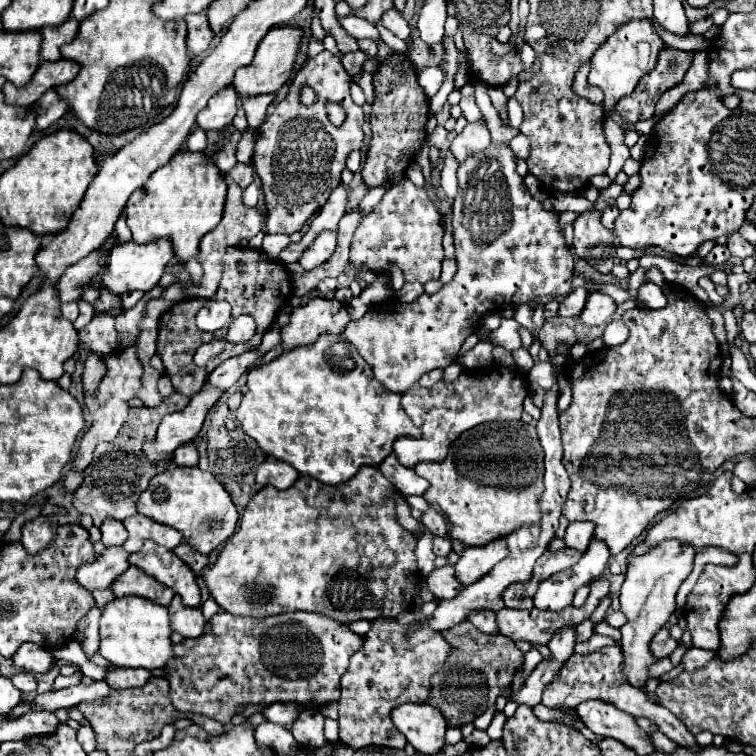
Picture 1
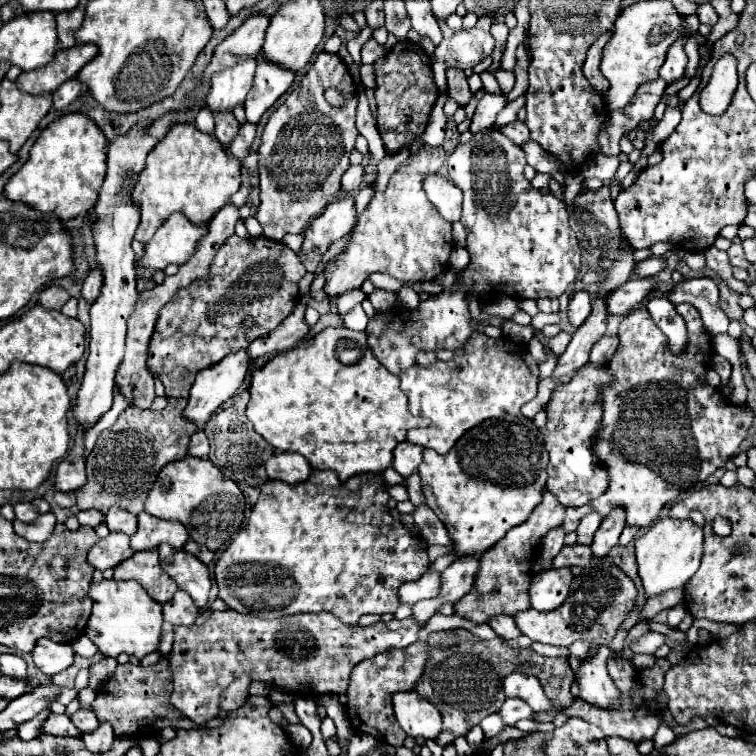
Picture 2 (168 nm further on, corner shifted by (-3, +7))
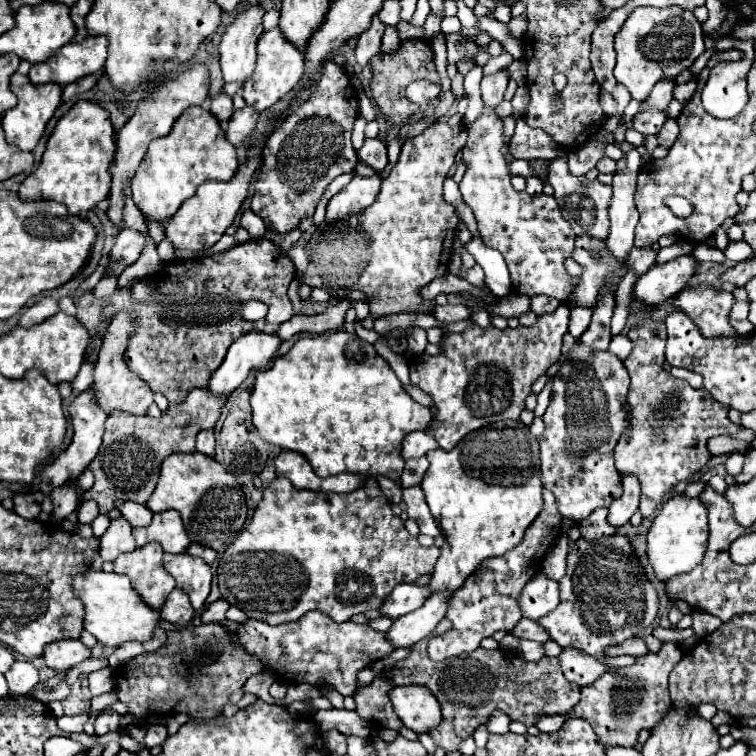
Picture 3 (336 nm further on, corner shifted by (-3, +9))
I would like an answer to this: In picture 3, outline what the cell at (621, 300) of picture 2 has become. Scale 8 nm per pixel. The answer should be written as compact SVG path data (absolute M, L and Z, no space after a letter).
M680 256L662 266L652 266L642 274L634 286L634 300L642 304L662 304L678 294L690 276L696 272L698 262L692 256Z

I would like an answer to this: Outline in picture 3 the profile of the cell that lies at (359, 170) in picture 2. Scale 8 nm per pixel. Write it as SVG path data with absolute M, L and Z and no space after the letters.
M366 140L364 146L358 150L358 164L366 164L370 168L374 168L376 172L380 172L388 162L386 156L386 146L380 140Z

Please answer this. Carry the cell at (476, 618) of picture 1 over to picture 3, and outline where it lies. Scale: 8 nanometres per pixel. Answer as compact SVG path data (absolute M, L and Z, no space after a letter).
M522 618L522 620L514 626L514 630L512 630L510 634L518 636L518 638L526 638L526 640L536 640L536 642L546 642L546 640L548 640L546 630L544 630L542 626L538 626L538 624L536 624L534 620L530 620L530 618Z

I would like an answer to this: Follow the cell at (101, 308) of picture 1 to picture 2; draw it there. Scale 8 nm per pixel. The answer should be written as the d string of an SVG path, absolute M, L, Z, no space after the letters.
M146 118L130 132L118 136L108 146L108 170L106 180L100 188L100 198L94 208L96 220L94 220L94 242L98 250L98 268L104 272L104 286L98 296L98 300L92 304L90 316L90 344L88 344L88 360L86 360L86 372L82 378L82 386L78 390L76 406L72 408L72 416L78 420L82 430L90 430L98 424L98 420L110 410L114 400L114 376L116 368L122 362L124 356L124 338L126 338L126 320L134 308L134 298L138 298L136 292L136 256L132 250L132 238L140 222L140 210L138 204L132 198L132 190L138 182L140 172L146 168L146 156L148 152L160 142L160 138L154 138L146 134L154 120Z

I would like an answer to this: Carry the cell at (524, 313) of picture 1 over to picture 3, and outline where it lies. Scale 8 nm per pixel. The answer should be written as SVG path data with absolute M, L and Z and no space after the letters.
M434 306L434 310L430 310L430 314L438 320L438 322L458 322L464 318L472 316L472 310L466 306Z

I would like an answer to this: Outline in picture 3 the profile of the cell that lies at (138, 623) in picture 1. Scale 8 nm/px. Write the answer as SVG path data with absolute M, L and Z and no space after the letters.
M88 568L84 574L78 574L74 578L74 594L84 602L86 606L86 618L84 628L104 646L108 648L120 648L124 642L148 642L154 636L154 628L158 626L160 612L150 610L138 598L138 592L132 588L130 578L120 576L116 572L94 572Z

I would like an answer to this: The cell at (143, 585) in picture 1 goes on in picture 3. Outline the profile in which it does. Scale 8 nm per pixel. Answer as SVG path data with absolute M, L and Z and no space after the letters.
M150 542L142 548L120 554L114 560L114 572L130 576L134 590L156 610L162 608L168 594L176 588L174 578L162 564L162 554L164 550L158 546L158 542Z

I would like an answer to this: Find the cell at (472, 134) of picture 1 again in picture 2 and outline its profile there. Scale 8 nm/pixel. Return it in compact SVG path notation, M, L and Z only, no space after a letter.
M484 94L480 100L478 100L478 106L476 106L476 114L472 118L472 124L470 124L470 130L472 134L478 134L482 132L484 128L492 128L494 126L494 120L496 120L496 114L506 106L506 96L504 94Z

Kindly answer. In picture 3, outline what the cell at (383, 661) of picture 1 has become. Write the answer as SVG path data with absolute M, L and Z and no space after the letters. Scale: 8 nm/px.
M394 666L384 668L380 674L374 676L374 680L366 686L360 686L354 694L356 702L356 714L370 722L376 728L392 728L400 730L402 722L396 716L392 702L388 698L388 692L394 688L394 682L390 682L390 670Z

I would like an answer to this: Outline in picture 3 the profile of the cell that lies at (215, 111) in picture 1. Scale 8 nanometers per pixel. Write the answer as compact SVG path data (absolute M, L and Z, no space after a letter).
M248 6L226 28L220 42L220 70L224 82L240 82L254 72L256 42L262 34L262 6Z

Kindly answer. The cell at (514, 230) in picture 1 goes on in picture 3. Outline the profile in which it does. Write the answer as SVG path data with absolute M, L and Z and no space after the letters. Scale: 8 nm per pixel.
M484 108L468 128L468 142L462 148L462 162L466 164L466 172L460 180L462 198L476 216L482 242L504 256L512 288L526 296L544 294L564 302L574 290L564 260L572 256L576 234L562 218L554 196L530 196L528 192L516 192L512 188L512 174L508 168L512 160L508 144L504 142L502 120L494 108Z

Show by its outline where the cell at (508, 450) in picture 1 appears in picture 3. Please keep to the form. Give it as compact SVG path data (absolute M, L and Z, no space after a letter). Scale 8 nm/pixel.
M520 420L514 422L496 422L480 430L470 432L462 438L450 452L432 450L428 454L430 468L424 474L422 490L426 502L432 510L432 516L442 528L446 544L436 562L434 576L430 580L432 592L436 590L458 590L464 580L476 570L476 566L490 558L502 556L512 550L524 536L524 530L534 522L542 510L542 480L540 480L540 448L536 436Z

